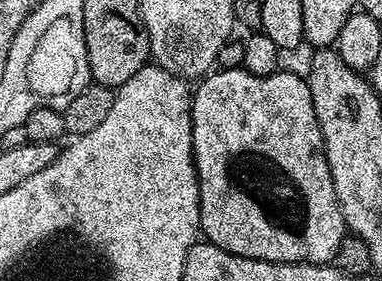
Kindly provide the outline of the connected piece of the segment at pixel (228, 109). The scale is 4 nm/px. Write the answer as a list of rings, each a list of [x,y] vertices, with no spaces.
[[[216,69],[194,87],[191,95],[191,131],[193,132],[193,156],[195,157],[195,176],[199,180],[199,228],[202,237],[225,252],[245,256],[253,260],[266,262],[318,262],[331,264],[335,261],[337,248],[341,248],[341,240],[348,233],[343,223],[341,204],[337,200],[337,192],[333,188],[333,176],[329,172],[329,164],[323,147],[323,137],[317,116],[313,112],[313,96],[307,87],[306,77],[295,74],[276,72],[269,76],[253,76],[248,70]]]

